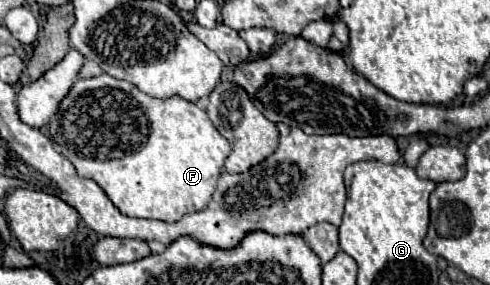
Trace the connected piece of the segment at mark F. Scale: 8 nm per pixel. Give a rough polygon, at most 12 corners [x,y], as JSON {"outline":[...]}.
{"outline":[[78,78],[56,150],[134,218],[204,210],[230,142],[182,98]]}

